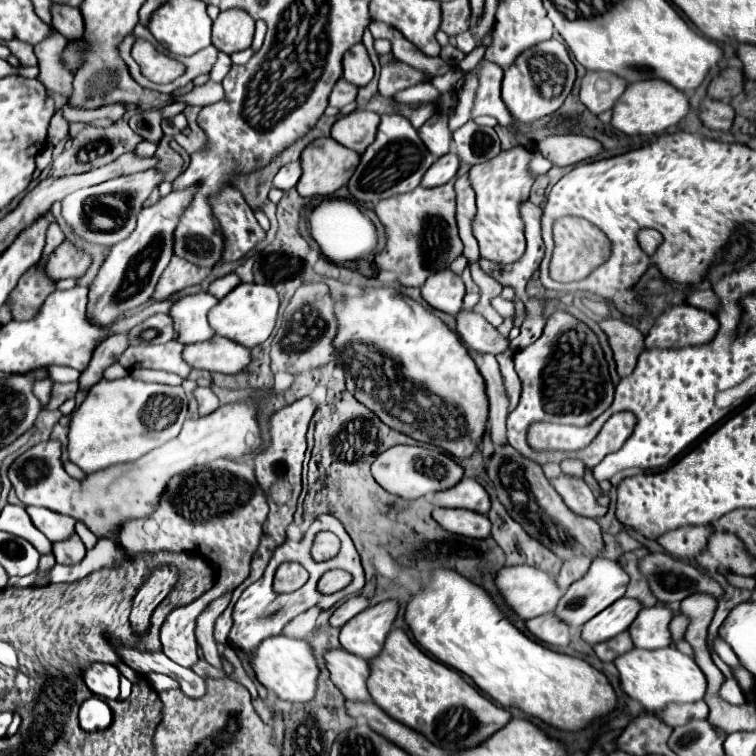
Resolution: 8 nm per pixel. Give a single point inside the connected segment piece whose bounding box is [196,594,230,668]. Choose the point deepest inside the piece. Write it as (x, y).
(205, 622)

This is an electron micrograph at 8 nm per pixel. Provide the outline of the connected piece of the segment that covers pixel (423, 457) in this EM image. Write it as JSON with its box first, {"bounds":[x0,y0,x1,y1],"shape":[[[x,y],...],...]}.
{"bounds":[372,446,464,500],"shape":[[[396,446],[388,448],[374,460],[372,476],[390,494],[402,496],[406,500],[416,500],[430,492],[452,488],[464,476],[464,468],[434,446]]]}

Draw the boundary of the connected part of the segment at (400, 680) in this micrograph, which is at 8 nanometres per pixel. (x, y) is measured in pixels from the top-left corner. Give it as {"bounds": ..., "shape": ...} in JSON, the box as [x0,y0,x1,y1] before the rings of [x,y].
{"bounds":[368,630,512,754],"shape":[[[392,630],[382,652],[370,662],[368,690],[390,718],[424,734],[432,744],[450,754],[480,746],[512,720],[506,708],[490,702],[456,670],[424,654],[404,630]]]}

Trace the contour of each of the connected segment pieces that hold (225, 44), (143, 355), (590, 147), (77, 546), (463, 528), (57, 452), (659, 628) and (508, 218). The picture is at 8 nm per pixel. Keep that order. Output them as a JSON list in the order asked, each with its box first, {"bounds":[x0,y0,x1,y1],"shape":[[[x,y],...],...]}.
[{"bounds":[212,10,254,54],"shape":[[[224,10],[214,20],[212,44],[224,54],[250,48],[252,38],[254,38],[254,20],[244,10]]]},{"bounds":[118,340,192,378],"shape":[[[172,340],[168,344],[138,344],[130,346],[122,358],[118,360],[126,370],[132,368],[156,368],[156,370],[166,370],[174,372],[182,378],[188,378],[192,372],[192,366],[182,358],[184,344]]]},{"bounds":[538,134,602,166],"shape":[[[558,134],[538,140],[538,150],[554,166],[568,166],[598,156],[602,144],[584,134]]]},{"bounds":[52,534,86,564],"shape":[[[72,534],[64,542],[54,542],[52,552],[54,552],[58,564],[76,564],[76,562],[80,562],[80,558],[84,558],[86,546],[82,544],[78,534]]]},{"bounds":[434,508,490,538],"shape":[[[434,508],[434,520],[448,532],[456,532],[460,536],[472,538],[488,538],[490,536],[490,520],[484,514],[460,508]]]},{"bounds":[8,402,260,536],"shape":[[[234,402],[224,404],[212,414],[196,420],[186,420],[182,432],[168,444],[152,450],[132,464],[118,464],[100,472],[90,474],[86,480],[78,482],[70,478],[62,466],[62,444],[60,440],[48,440],[36,444],[26,454],[18,456],[8,478],[26,506],[42,506],[58,514],[82,520],[96,536],[106,536],[114,528],[120,528],[124,520],[148,516],[156,508],[160,492],[164,492],[166,482],[192,466],[204,464],[216,458],[236,458],[258,450],[260,430],[256,424],[256,402]]]},{"bounds":[628,604,672,650],"shape":[[[656,604],[652,608],[644,606],[628,628],[634,648],[654,650],[670,646],[670,632],[668,632],[670,618],[672,610],[664,604]]]},{"bounds":[470,146,534,264],"shape":[[[514,146],[510,150],[502,150],[488,162],[476,164],[470,170],[472,188],[476,192],[476,218],[474,218],[474,236],[480,244],[480,258],[498,264],[512,264],[520,260],[526,250],[524,240],[524,222],[520,218],[520,204],[528,200],[530,188],[534,184],[534,176],[530,172],[532,152],[524,146]]]}]

